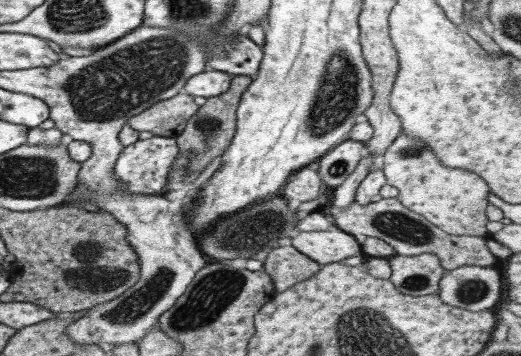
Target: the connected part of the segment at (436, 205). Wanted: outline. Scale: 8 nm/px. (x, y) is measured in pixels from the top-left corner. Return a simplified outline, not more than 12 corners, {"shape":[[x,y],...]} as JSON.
{"shape":[[403,132],[381,157],[407,209],[449,235],[487,232],[490,187]]}

